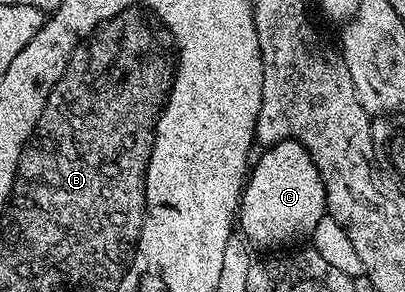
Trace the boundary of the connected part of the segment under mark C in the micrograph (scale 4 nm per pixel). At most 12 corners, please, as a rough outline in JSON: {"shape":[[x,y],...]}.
{"shape":[[297,141],[267,146],[240,194],[253,246],[299,246],[328,204]]}

